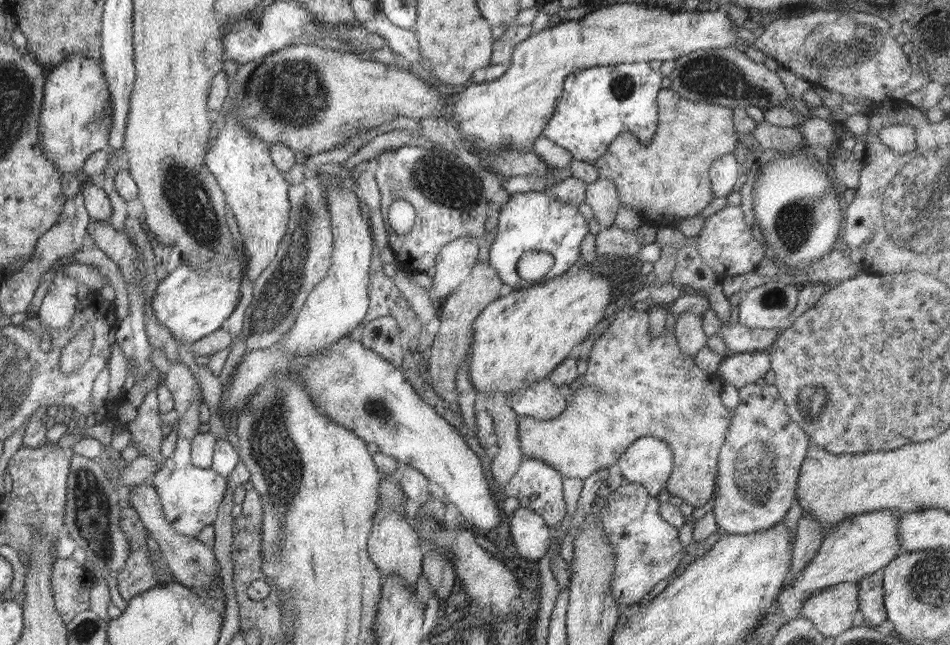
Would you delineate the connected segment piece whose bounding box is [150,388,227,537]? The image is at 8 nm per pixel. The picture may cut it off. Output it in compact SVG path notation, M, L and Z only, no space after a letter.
M198 388L198 393L197 398L190 405L188 412L182 418L179 418L175 425L178 437L174 453L165 459L161 468L153 474L150 480L150 484L158 491L159 501L167 522L180 534L192 537L197 537L202 528L210 526L214 522L220 503L227 491L227 477L220 476L211 468L198 468L191 463L191 442L200 433L197 429L197 426L200 424L199 406L204 403L200 388Z

